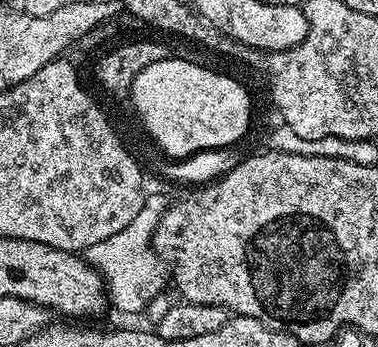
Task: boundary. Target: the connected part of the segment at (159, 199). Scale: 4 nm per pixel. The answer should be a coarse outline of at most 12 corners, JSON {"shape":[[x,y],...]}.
{"shape":[[151,192],[133,221],[85,253],[108,300],[144,312],[168,268],[151,246],[169,199]]}

